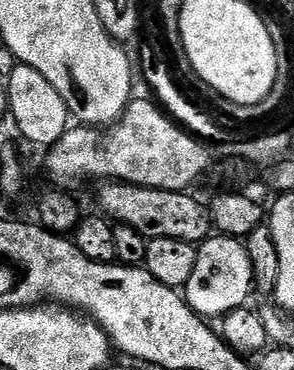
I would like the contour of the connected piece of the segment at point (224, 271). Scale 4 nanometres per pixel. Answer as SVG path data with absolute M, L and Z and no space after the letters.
M211 234L197 245L196 266L188 278L184 295L186 305L198 316L214 322L232 310L247 307L254 289L251 259L245 243L236 236Z

